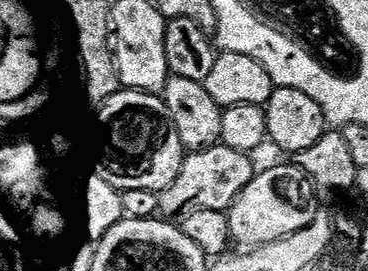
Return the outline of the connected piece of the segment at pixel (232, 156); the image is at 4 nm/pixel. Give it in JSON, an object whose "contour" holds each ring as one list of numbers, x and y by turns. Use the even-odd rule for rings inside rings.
{"contour":[[221,142,200,152,184,155,181,174,173,178,173,186,159,193,158,215,163,218,182,218,197,210,227,212,255,177,257,165,251,160,254,159,248,153,233,150]]}

